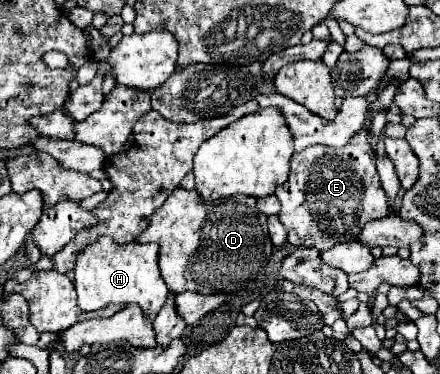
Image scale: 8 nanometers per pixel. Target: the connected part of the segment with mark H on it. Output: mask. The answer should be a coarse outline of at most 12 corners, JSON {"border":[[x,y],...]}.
{"border":[[107,235],[79,253],[79,309],[137,303],[153,321],[169,295],[157,243]]}

